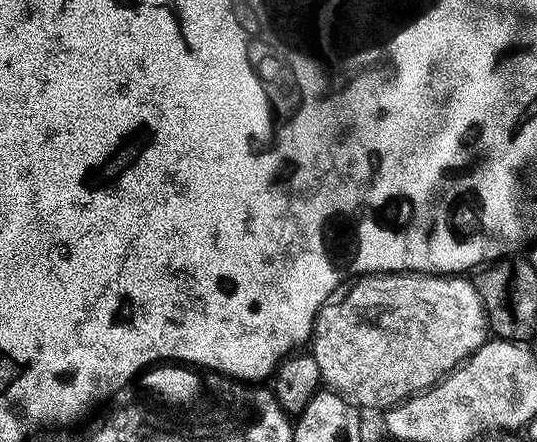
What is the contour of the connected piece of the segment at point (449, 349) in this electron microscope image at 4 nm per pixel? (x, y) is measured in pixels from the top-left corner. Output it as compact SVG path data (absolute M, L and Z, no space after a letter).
M390 271L363 275L352 282L348 284L349 292L338 303L326 302L317 312L311 353L319 364L322 384L350 403L356 403L358 408L388 409L426 391L490 338L483 301L474 280L464 274Z

